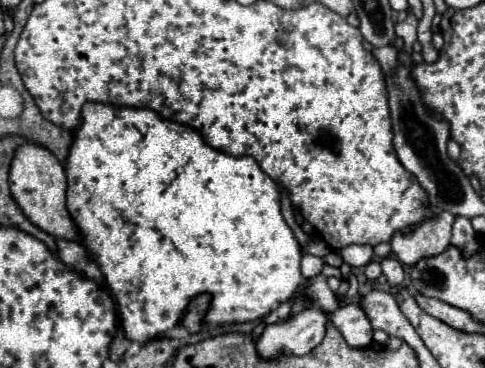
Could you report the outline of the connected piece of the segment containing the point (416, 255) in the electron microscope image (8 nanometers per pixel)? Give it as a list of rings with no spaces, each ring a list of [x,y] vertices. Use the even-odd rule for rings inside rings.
[[[439,211],[413,233],[409,233],[409,235],[395,233],[395,237],[391,241],[393,255],[405,265],[415,265],[421,259],[439,255],[451,243],[449,235],[451,235],[453,219],[455,219],[453,213]]]

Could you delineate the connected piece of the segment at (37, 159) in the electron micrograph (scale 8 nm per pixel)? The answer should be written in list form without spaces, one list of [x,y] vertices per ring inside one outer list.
[[[25,143],[17,147],[9,169],[9,187],[13,199],[33,225],[57,239],[81,241],[81,235],[77,233],[77,227],[65,209],[65,169],[47,147],[41,147],[37,143]]]

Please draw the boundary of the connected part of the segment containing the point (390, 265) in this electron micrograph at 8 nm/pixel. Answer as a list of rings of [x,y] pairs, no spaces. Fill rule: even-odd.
[[[395,257],[383,259],[381,267],[383,267],[383,273],[391,287],[399,287],[399,283],[403,283],[403,265]]]

